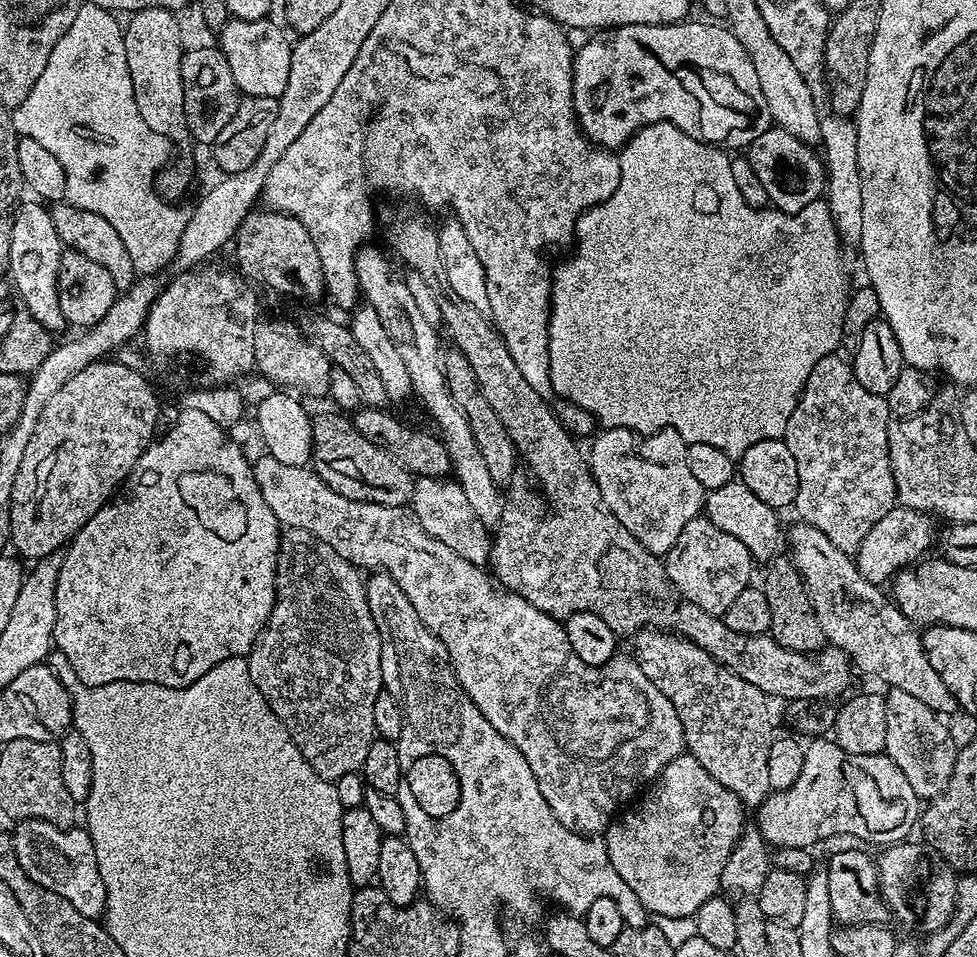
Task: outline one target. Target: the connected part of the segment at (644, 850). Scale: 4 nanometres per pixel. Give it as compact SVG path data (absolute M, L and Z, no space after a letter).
M682 754L671 760L647 792L648 797L640 804L640 812L625 811L619 818L613 819L603 833L608 857L614 870L618 870L622 882L634 890L638 902L642 902L642 906L653 917L695 917L698 906L717 895L720 888L720 875L726 866L726 858L730 858L732 847L739 840L742 831L742 805L691 754Z

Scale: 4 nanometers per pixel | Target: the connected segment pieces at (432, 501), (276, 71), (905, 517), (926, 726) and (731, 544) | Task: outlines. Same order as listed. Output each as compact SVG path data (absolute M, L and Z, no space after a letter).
M419 477L412 491L410 501L410 511L415 516L416 521L438 542L450 546L454 554L466 558L472 564L481 566L489 563L490 532L486 525L480 521L474 506L462 494L459 484L452 478L434 478Z
M229 19L218 33L219 47L230 62L230 74L244 96L274 96L283 94L290 73L293 45L284 37L285 29L271 24L271 19L238 20Z
M893 506L882 519L870 526L870 534L862 538L860 547L855 553L854 561L857 570L872 584L883 585L883 580L891 581L896 573L901 571L910 560L919 561L928 547L933 547L934 537L937 535L933 517L926 512L910 510Z
M890 688L884 697L886 702L885 755L889 756L899 766L899 769L906 776L906 780L913 787L916 796L921 800L929 800L940 796L949 784L950 774L953 773L953 766L958 751L957 745L954 746L952 738L943 723L945 721L936 712L928 708L926 704L902 689Z
M704 514L686 522L682 534L678 534L678 542L674 542L674 546L668 551L666 567L670 582L687 600L694 602L694 606L702 606L702 610L718 617L723 617L730 602L734 602L734 598L738 598L738 594L742 594L742 590L753 583L754 561L750 550L746 550L746 546L742 546L742 542L738 542L738 538L734 538L734 534L730 534L724 528L719 528Z

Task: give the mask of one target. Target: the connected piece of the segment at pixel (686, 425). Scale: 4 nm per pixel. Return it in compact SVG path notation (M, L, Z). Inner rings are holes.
M664 120L657 124L647 124L645 128L639 128L629 138L628 143L619 149L618 159L620 162L618 190L614 190L614 194L610 194L610 198L596 204L576 219L574 233L576 253L573 254L572 260L566 261L560 269L555 269L552 278L552 307L548 314L548 373L552 383L552 392L555 395L565 396L563 399L567 403L575 404L577 408L589 412L599 423L601 420L601 425L604 428L631 428L633 432L641 434L657 428L673 428L684 439L685 444L706 442L706 446L718 446L718 450L722 450L722 454L733 458L738 458L743 452L750 450L750 446L754 446L754 442L781 439L786 430L786 422L790 422L790 414L794 414L794 406L798 402L800 392L804 389L806 378L810 378L810 370L823 356L831 356L839 349L836 347L842 344L844 335L844 311L846 310L846 301L850 295L850 288L849 285L844 285L844 260L840 257L842 245L827 203L819 198L794 214L779 212L772 206L752 208L748 204L744 204L742 194L738 194L738 186L734 182L729 153L723 147L715 144L703 144L700 140L690 138L690 134L678 130L678 126L667 124Z

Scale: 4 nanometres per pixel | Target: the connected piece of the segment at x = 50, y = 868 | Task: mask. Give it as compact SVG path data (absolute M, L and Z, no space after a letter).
M21 820L15 827L16 829L11 829L10 832L14 842L14 854L18 858L18 866L22 866L25 874L34 882L38 882L38 886L54 890L54 894L66 898L66 902L70 902L70 906L74 906L78 914L93 918L103 917L108 903L108 891L98 870L94 842L88 837L87 831L80 826L59 828L41 820Z

